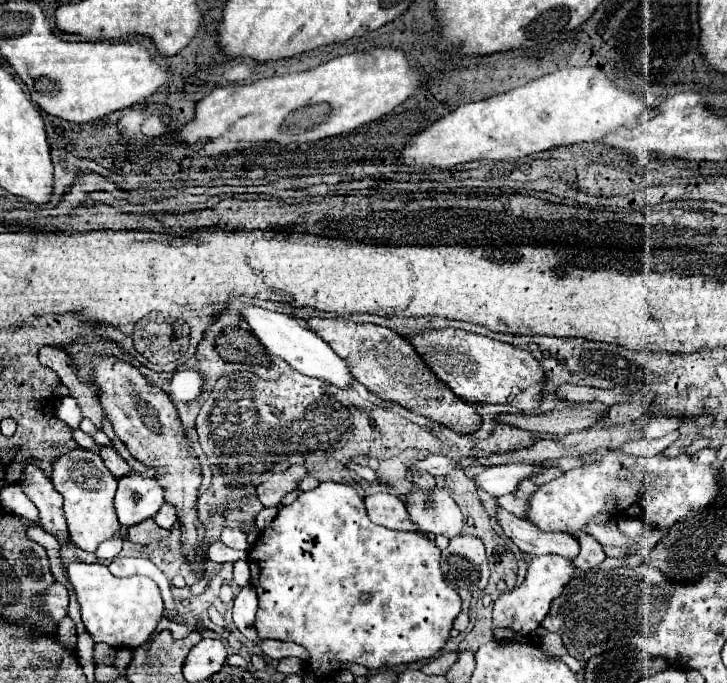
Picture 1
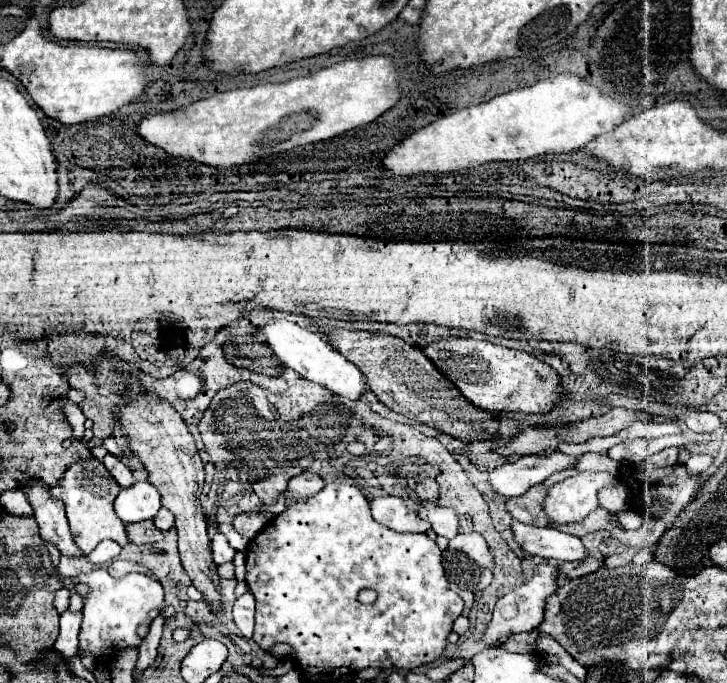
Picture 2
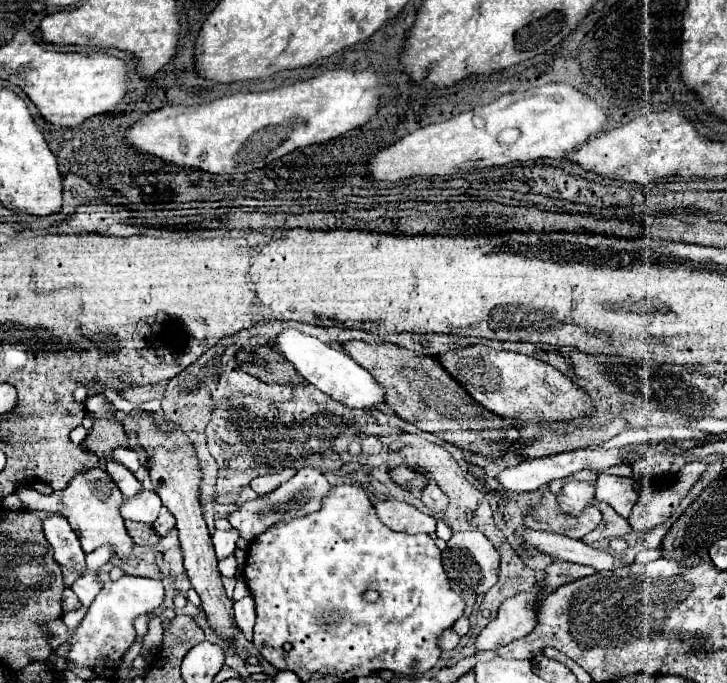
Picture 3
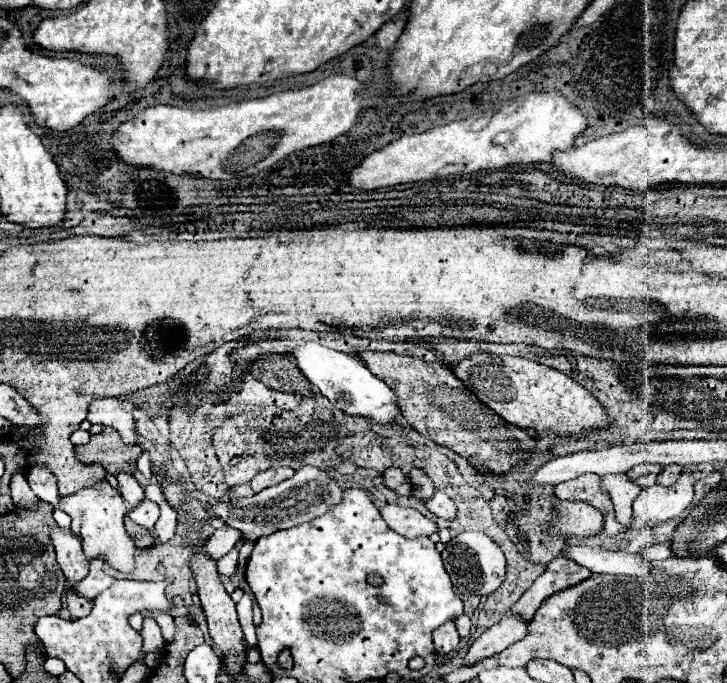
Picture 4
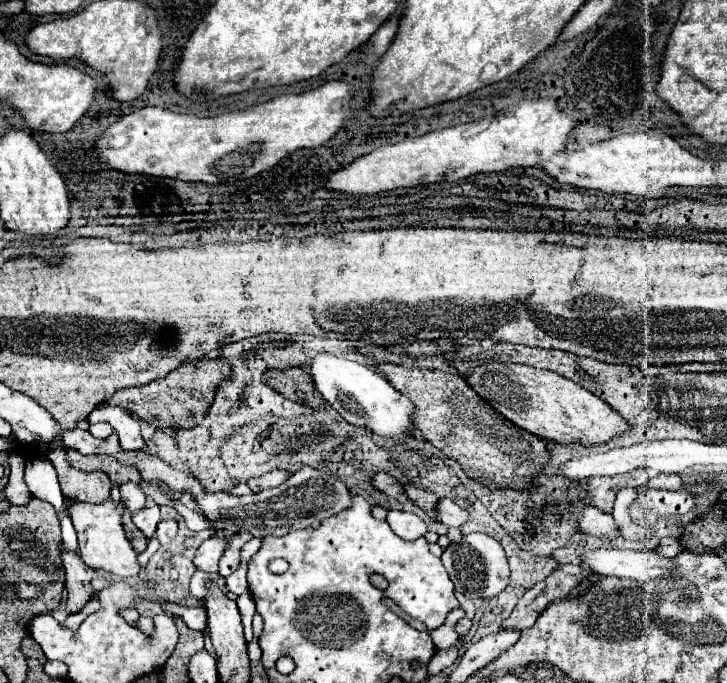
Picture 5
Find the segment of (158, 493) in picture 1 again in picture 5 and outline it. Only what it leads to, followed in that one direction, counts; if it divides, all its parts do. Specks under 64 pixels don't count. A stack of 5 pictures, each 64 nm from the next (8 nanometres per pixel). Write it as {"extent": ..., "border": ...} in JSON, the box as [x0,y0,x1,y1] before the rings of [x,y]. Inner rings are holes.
{"extent":[132,506,160,538],"border":[[[146,506],[140,512],[132,514],[132,522],[144,532],[146,538],[152,538],[156,532],[156,524],[160,522],[160,506]]]}

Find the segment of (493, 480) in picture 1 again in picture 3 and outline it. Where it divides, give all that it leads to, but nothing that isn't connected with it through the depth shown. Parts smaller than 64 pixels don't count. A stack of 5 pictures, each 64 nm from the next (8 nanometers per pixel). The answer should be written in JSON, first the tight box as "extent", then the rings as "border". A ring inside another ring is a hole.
{"extent":[496,448,630,494],"border":[[[620,448],[620,450],[572,450],[572,452],[562,452],[562,454],[552,454],[552,456],[544,456],[544,458],[534,458],[534,460],[524,460],[516,466],[508,466],[504,470],[500,470],[500,474],[496,476],[496,482],[508,490],[508,492],[516,492],[516,494],[522,494],[522,492],[534,492],[542,486],[546,486],[550,480],[554,478],[566,478],[578,470],[584,470],[584,468],[594,468],[594,470],[604,470],[608,466],[614,466],[614,464],[620,464],[622,462],[622,456],[628,452],[630,448]]]}

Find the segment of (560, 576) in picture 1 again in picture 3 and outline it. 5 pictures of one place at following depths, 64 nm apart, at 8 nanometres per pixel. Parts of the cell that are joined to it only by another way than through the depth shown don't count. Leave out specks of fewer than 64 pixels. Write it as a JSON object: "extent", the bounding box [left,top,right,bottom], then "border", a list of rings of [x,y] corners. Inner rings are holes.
{"extent":[476,582,544,650],"border":[[[536,582],[532,588],[504,600],[496,618],[476,638],[478,650],[498,650],[500,646],[532,632],[538,620],[538,602],[544,596],[544,586]]]}

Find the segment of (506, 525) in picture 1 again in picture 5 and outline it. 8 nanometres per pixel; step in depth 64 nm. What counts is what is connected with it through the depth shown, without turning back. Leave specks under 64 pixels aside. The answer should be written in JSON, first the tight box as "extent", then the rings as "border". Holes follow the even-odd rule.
{"extent":[582,548,674,582],"border":[[[596,548],[582,554],[582,564],[602,576],[624,576],[640,582],[654,580],[668,574],[674,562],[662,558],[652,550],[616,550]]]}

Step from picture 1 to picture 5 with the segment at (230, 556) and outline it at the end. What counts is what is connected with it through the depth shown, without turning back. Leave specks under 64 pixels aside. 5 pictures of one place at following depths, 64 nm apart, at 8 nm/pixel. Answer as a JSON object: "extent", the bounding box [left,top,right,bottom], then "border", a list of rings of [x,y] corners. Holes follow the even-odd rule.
{"extent":[194,530,230,574],"border":[[[218,530],[212,538],[202,542],[202,546],[198,548],[198,552],[194,556],[196,568],[202,572],[208,572],[208,574],[216,574],[218,572],[218,560],[224,554],[228,542],[230,542],[230,534],[226,530]]]}

